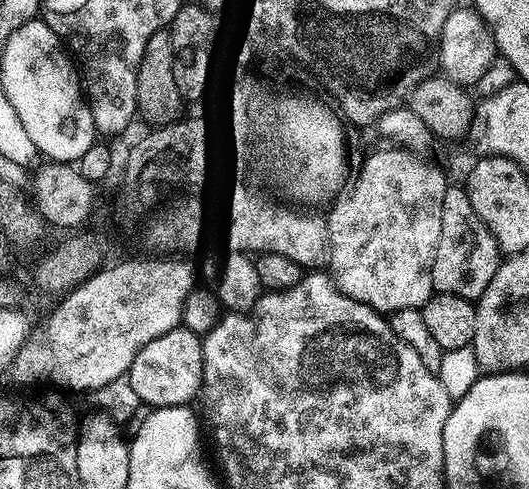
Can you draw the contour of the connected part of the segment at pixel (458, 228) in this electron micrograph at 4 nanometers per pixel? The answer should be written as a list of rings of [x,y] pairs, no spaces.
[[[448,186],[445,205],[441,209],[441,241],[433,263],[433,285],[440,295],[456,295],[478,301],[489,289],[489,281],[497,273],[501,262],[501,252],[493,233],[477,217],[473,201],[469,201],[462,186]]]

